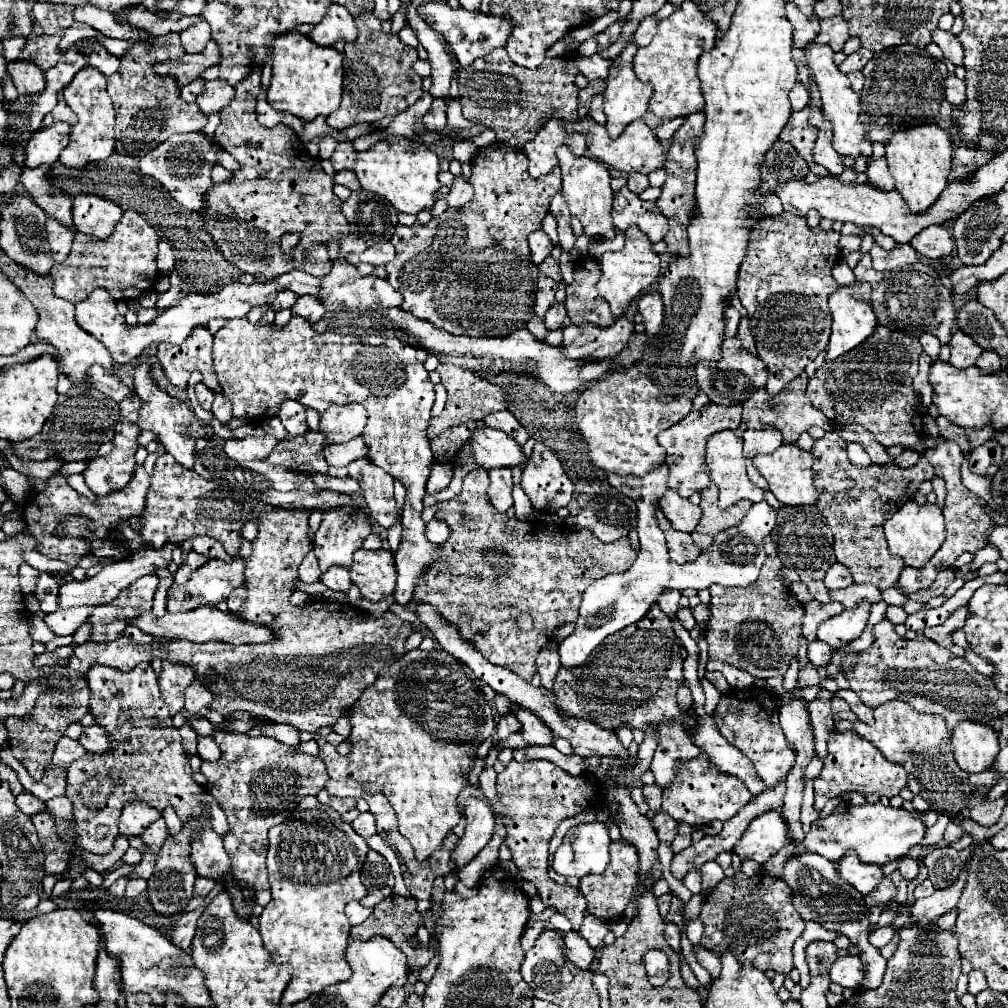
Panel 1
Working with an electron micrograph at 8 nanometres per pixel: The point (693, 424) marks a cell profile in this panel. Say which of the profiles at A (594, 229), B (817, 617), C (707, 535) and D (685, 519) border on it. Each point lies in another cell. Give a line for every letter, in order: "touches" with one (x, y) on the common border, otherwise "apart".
A: apart
B: apart
C: touches (706, 487)
D: touches (677, 493)

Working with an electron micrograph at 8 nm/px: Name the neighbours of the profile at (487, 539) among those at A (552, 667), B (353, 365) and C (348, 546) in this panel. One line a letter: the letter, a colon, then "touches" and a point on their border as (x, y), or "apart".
A: touches (537, 653)
B: touches (423, 574)
C: apart

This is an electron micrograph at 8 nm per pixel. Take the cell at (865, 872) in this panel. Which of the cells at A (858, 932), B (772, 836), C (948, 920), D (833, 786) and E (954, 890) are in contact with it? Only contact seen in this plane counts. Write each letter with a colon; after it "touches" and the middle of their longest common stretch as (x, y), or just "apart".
A: touches (847, 882)
B: apart
C: apart
D: apart
E: apart

